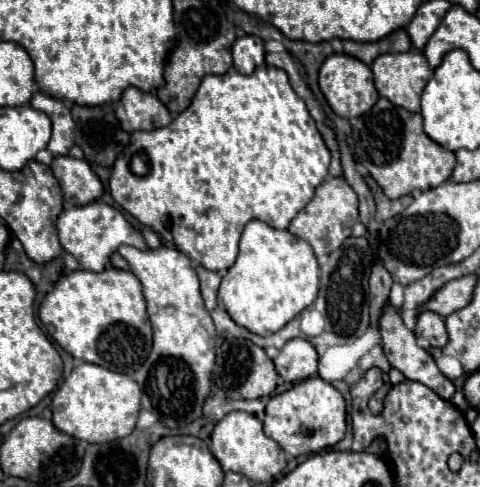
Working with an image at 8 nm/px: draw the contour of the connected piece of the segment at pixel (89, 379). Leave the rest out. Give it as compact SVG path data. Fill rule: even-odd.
M81 363L55 391L51 411L53 425L59 431L95 445L111 443L113 439L127 437L133 431L141 411L141 389L129 375L121 375L93 363Z

